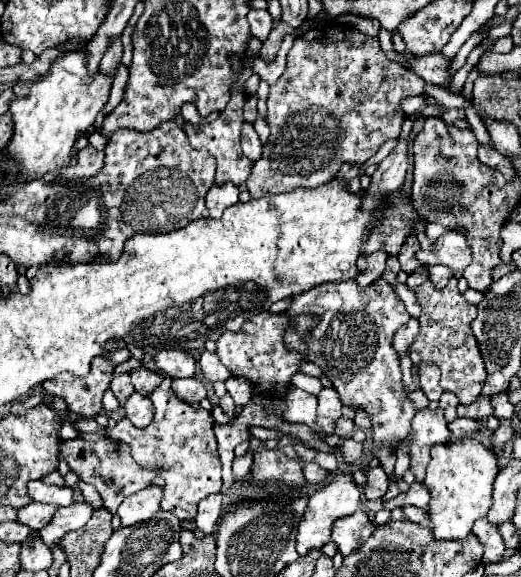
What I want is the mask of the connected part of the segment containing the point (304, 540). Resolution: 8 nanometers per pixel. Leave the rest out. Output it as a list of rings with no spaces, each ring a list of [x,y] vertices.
[[[335,472],[333,478],[309,498],[309,504],[307,504],[307,510],[303,514],[303,520],[299,522],[297,552],[303,556],[303,554],[307,554],[307,550],[321,548],[325,542],[329,542],[331,540],[331,526],[333,526],[333,522],[337,518],[353,514],[359,508],[359,498],[361,498],[361,492],[359,492],[357,484],[355,484],[355,480],[349,474]]]

